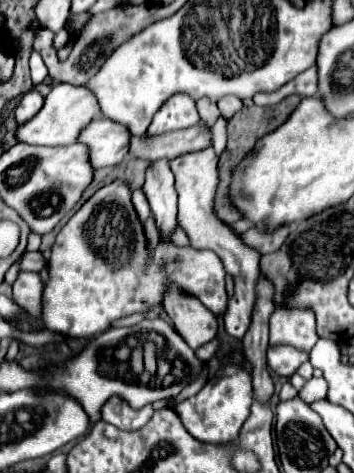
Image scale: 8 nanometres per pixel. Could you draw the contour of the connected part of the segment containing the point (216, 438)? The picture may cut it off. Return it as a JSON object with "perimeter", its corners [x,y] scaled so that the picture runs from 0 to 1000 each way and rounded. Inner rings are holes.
{"perimeter":[[[636,774],[624,778],[562,833],[517,846],[494,871],[506,875],[523,909],[579,939],[658,939],[675,926],[675,909],[686,892],[703,884],[703,858],[715,850],[715,816],[709,795],[681,774]]]}

